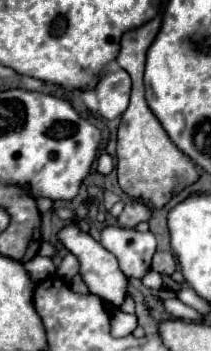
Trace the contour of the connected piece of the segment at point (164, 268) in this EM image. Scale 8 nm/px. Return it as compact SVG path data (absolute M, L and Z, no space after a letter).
M167 253L167 257L153 257L151 269L165 273L165 275L173 275L173 271L177 269L177 261L175 261L173 253Z

